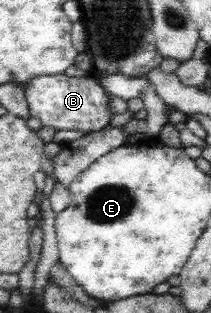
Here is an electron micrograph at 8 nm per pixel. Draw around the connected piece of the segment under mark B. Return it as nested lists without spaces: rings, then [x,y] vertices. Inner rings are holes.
[[[65,74],[36,77],[25,84],[24,89],[30,118],[39,119],[42,127],[55,128],[56,132],[73,130],[93,133],[108,127],[113,119],[109,111],[109,95],[93,75],[81,79]]]

